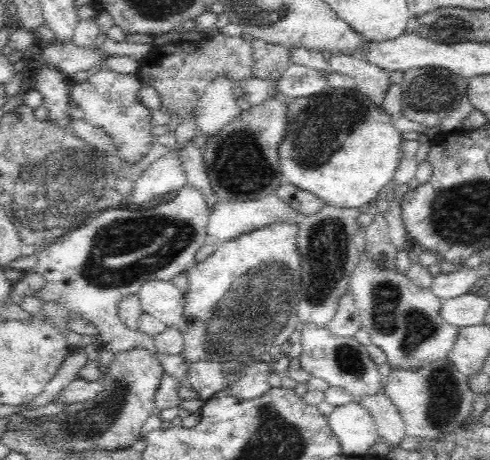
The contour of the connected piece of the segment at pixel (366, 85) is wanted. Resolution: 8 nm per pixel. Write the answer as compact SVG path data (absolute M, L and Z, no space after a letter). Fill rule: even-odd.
M332 54L328 60L328 68L353 79L357 90L361 91L378 107L384 106L386 90L390 88L390 75L378 65L362 61L358 55Z

